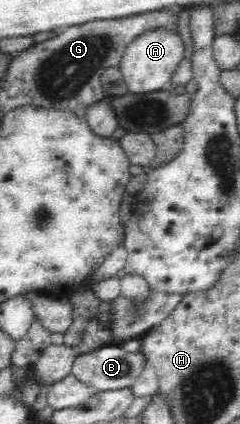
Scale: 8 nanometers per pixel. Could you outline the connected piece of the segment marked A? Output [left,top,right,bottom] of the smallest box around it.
[118,27,184,93]

